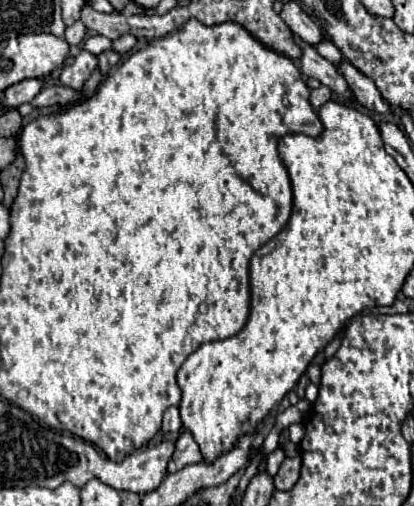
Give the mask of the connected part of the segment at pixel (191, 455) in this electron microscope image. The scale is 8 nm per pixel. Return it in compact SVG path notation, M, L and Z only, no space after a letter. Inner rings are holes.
M183 430L175 442L175 454L169 462L169 472L175 472L187 464L197 464L197 462L203 462L203 454L201 454L193 434Z

